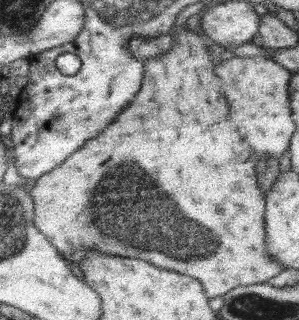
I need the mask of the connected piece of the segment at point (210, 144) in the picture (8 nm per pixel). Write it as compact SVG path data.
M191 20L184 23L183 30L175 33L170 31L168 34L173 36L172 41L176 42L176 44L171 47L169 51L159 53L157 59L150 59L148 62L144 62L144 68L146 68L146 86L142 86L142 94L138 94L138 98L135 96L134 100L132 101L132 106L136 106L136 108L126 108L126 110L122 112L122 118L119 116L118 122L114 122L114 126L110 126L110 130L106 130L106 132L102 133L102 135L90 141L90 143L86 146L83 146L80 150L74 153L73 156L64 161L64 164L62 164L60 168L51 170L48 174L44 174L42 178L35 181L35 185L30 190L30 193L35 200L34 224L50 239L50 242L53 243L53 245L57 247L59 251L61 251L61 254L64 256L67 263L80 266L88 251L98 251L104 254L118 255L121 257L139 258L140 260L154 263L154 266L158 266L158 268L162 266L162 270L174 270L174 272L178 272L178 274L190 274L192 278L198 278L198 280L202 282L201 285L204 287L206 298L216 298L216 296L222 296L222 294L225 294L225 292L228 292L237 286L248 286L264 283L266 280L268 280L268 278L272 278L272 276L276 276L278 272L282 272L282 266L280 266L278 262L270 260L270 256L266 254L267 248L264 248L264 224L262 224L262 214L264 214L264 196L262 196L262 192L260 192L260 190L258 190L258 186L256 186L255 175L255 166L258 156L255 152L250 150L250 146L248 146L248 150L246 150L246 142L242 142L242 138L238 136L236 128L234 128L234 126L230 124L230 120L228 120L228 105L226 104L226 100L222 98L222 94L218 94L220 82L216 80L216 76L214 76L214 66L212 66L212 62L210 62L213 54L209 54L207 49L210 41L208 38L206 38L206 36L200 34L200 30L194 26Z

